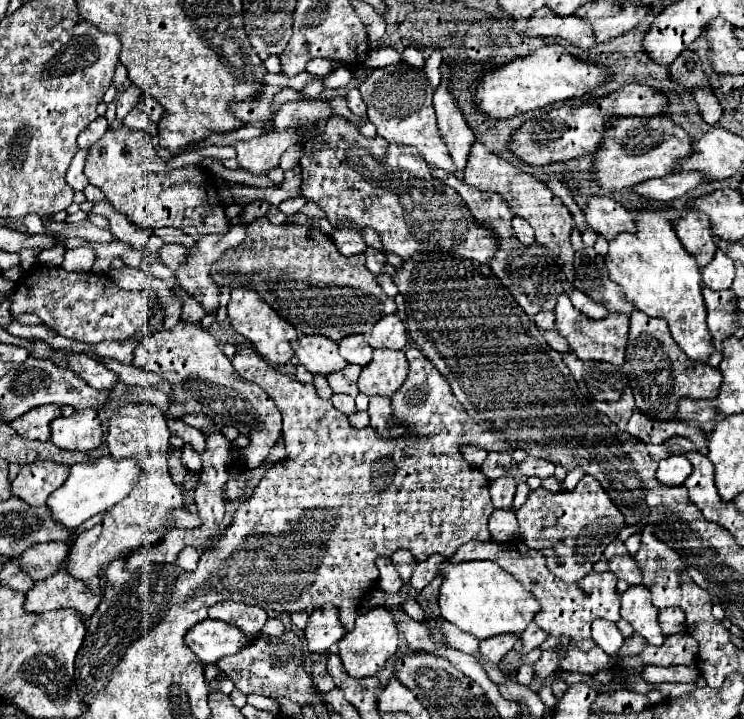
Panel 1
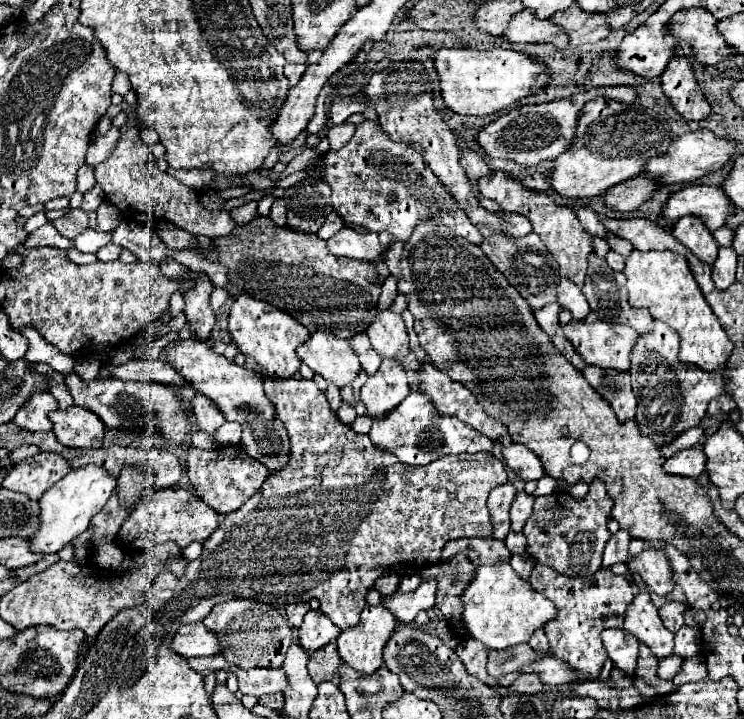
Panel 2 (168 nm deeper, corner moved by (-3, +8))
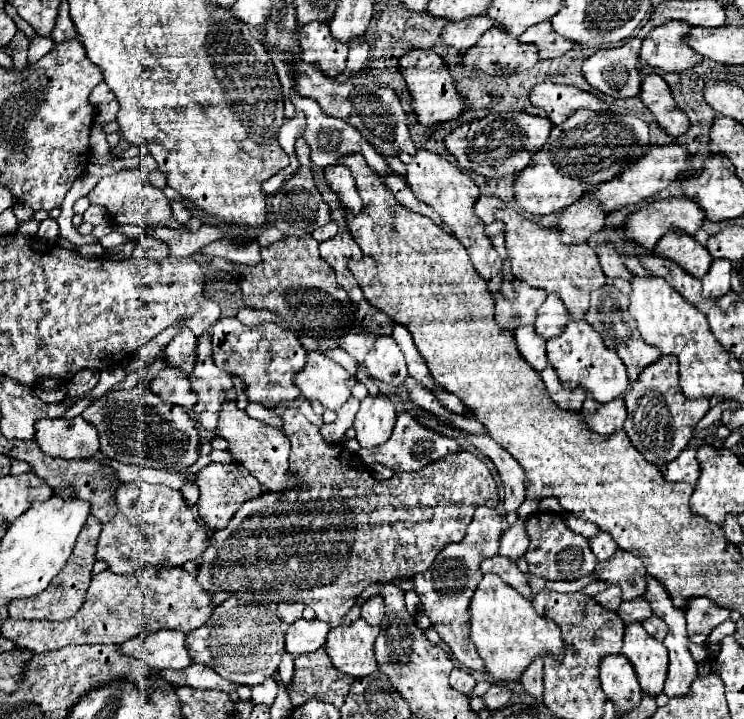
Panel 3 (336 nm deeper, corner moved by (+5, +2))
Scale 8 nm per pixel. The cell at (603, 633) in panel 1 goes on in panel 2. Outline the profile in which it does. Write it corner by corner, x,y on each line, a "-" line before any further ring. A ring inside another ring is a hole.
606,629
602,631
602,643
606,647
606,655
610,657
612,665
628,677
636,675
636,661
638,661
638,639
626,635
624,629

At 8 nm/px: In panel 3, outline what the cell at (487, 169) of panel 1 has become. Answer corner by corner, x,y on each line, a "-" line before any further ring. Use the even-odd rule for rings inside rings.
510,207
496,209
496,219
506,225
506,247
512,261
512,273
516,279
526,281
532,287
542,287
544,291
554,291
562,297
572,319
584,319
588,309
590,291
606,283
606,275
598,263
594,249
586,245
562,245
562,235
554,227
542,227

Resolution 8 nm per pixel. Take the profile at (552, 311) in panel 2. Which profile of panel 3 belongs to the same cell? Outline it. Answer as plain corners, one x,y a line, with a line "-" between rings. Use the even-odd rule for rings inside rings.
524,325
522,329
516,329
516,343
518,343
518,351
520,355
536,369
542,371
548,365
546,359
546,339
538,337
538,333
534,333
534,325

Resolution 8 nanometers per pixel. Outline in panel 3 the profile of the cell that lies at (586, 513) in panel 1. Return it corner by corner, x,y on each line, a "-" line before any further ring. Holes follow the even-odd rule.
536,511
526,519
526,531
530,537
530,545
524,559
532,575
544,577
548,581
554,581
554,579
574,581
594,573
598,559
594,557
588,539
582,537
580,533
574,533
566,523
562,523
562,515
550,513
550,511

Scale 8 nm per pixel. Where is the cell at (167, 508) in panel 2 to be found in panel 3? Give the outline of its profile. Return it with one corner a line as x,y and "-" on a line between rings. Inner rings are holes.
132,481
118,489
116,503
118,513
102,527
96,547
96,559
104,559
112,573
132,573
146,565
182,567
186,561
198,559
208,547
206,525
202,525
196,507
188,505
180,491
166,485

